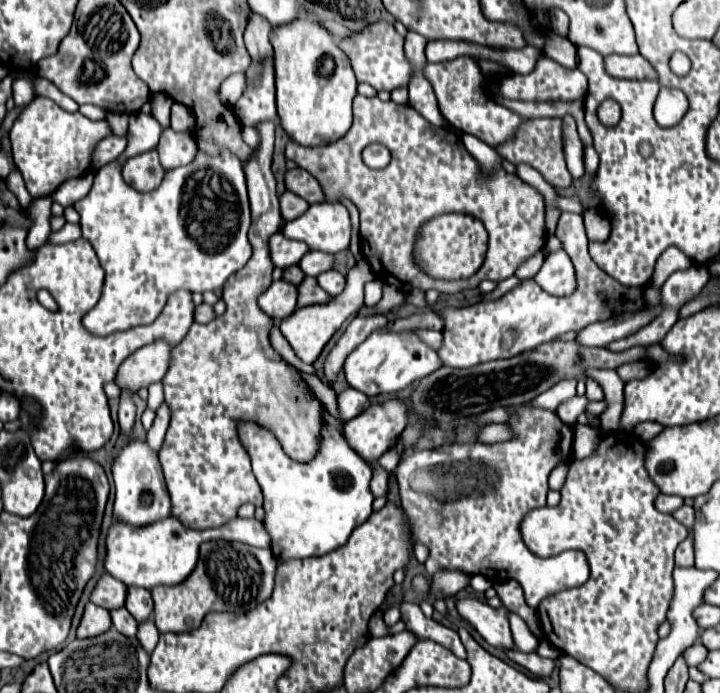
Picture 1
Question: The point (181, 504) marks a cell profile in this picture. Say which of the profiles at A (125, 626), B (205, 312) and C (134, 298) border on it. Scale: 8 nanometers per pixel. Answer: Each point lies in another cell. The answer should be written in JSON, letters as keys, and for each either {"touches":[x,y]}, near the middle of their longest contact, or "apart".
{"A":"apart","B":{"touches":[204,323]},"C":{"touches":[248,230]}}

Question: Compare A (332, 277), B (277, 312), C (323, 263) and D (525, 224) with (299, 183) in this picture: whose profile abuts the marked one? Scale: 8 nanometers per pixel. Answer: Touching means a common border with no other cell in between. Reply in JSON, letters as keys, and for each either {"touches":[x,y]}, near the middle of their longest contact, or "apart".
{"A":"apart","B":"apart","C":"apart","D":{"touches":[315,178]}}

